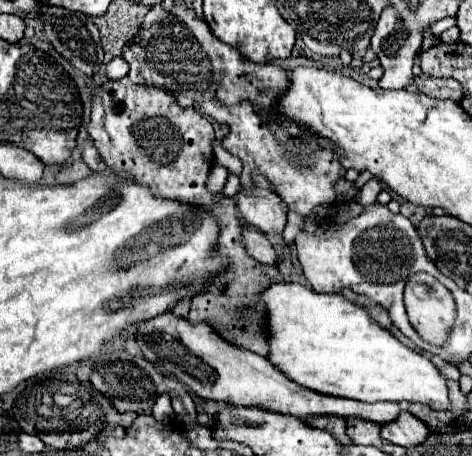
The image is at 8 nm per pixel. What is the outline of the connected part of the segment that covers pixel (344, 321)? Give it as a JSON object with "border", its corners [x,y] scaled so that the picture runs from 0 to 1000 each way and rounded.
{"border":[[[583,621],[557,643],[570,682],[570,792],[612,822],[621,836],[689,866],[756,875],[773,884],[833,879],[833,884],[896,884],[922,901],[956,897],[947,827],[888,770],[867,765],[824,721],[807,717],[778,682],[718,643],[667,643],[633,621]]]}

